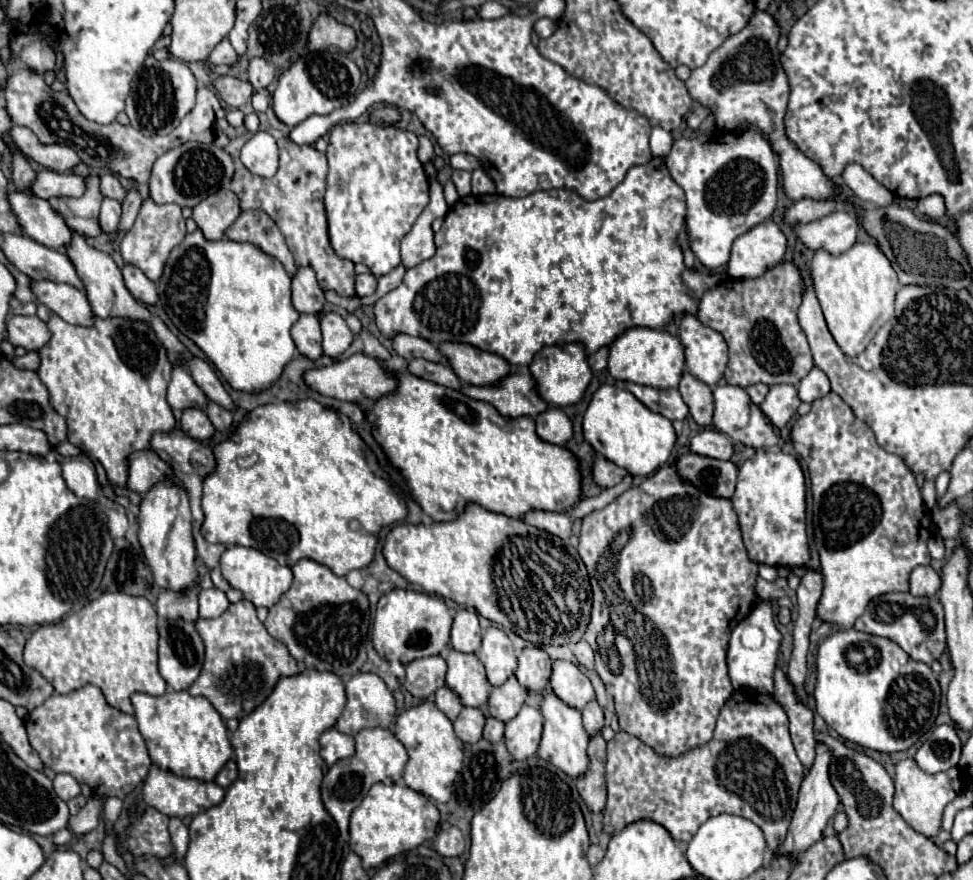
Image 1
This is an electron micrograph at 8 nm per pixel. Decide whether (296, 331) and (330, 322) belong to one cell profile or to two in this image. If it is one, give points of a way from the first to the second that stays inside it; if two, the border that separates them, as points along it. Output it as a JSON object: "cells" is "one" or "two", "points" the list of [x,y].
{"cells":"two","points":[[318,315],[319,322],[321,325],[322,347],[324,355]]}

